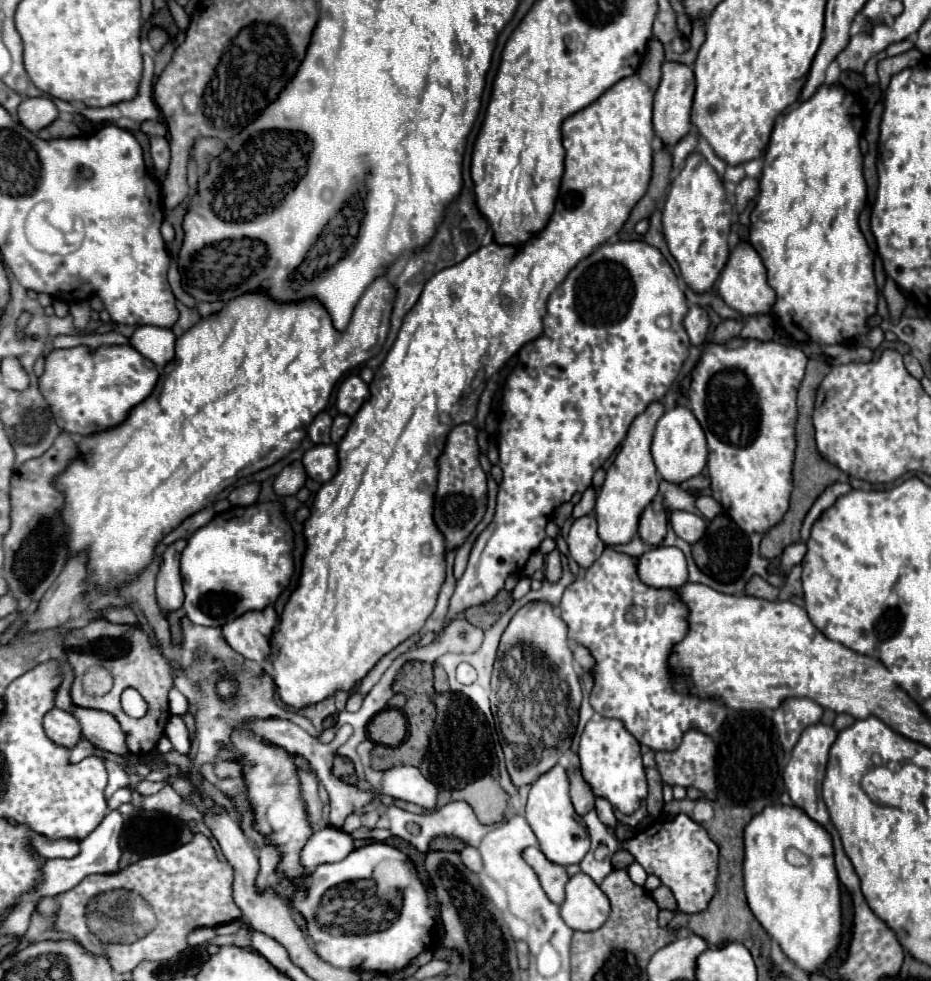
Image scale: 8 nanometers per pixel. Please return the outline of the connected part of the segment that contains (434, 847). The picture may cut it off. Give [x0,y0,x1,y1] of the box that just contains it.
[429,837,463,851]

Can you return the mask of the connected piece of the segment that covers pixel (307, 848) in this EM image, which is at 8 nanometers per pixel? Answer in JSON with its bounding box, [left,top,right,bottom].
[299,827,353,869]

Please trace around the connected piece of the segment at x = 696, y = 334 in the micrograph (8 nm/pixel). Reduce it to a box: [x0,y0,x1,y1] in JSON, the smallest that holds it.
[685,307,709,347]

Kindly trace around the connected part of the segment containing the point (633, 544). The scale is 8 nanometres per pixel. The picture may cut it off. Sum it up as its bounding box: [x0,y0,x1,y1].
[613,537,651,557]

